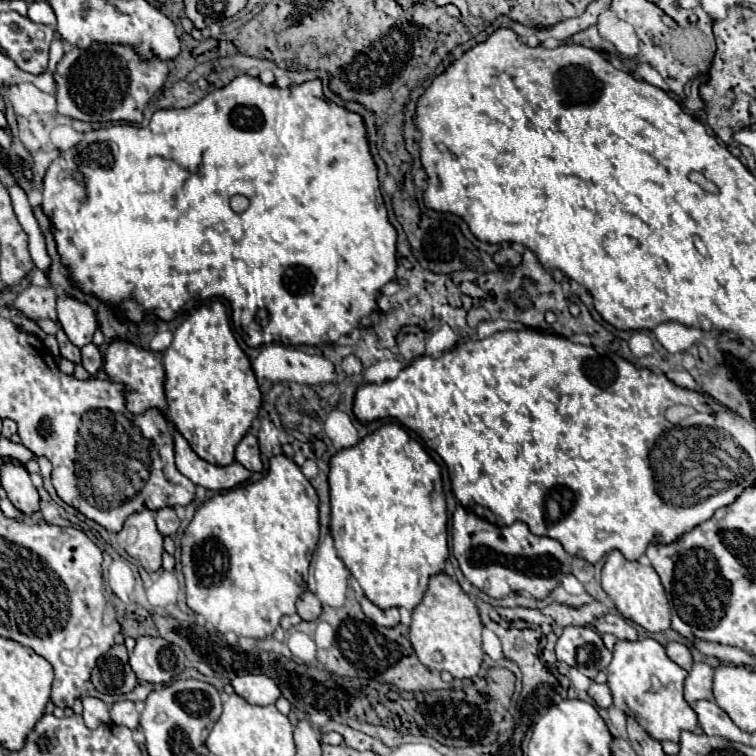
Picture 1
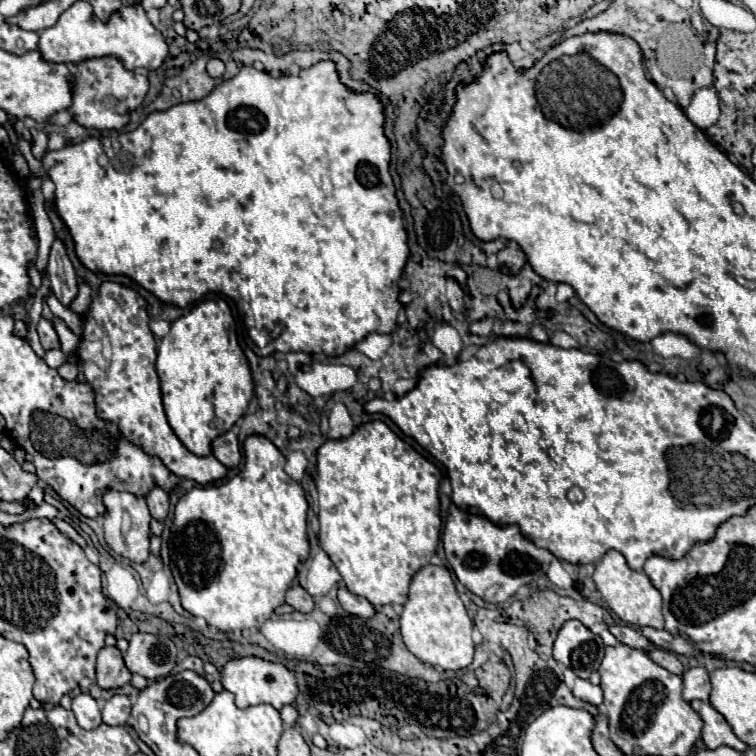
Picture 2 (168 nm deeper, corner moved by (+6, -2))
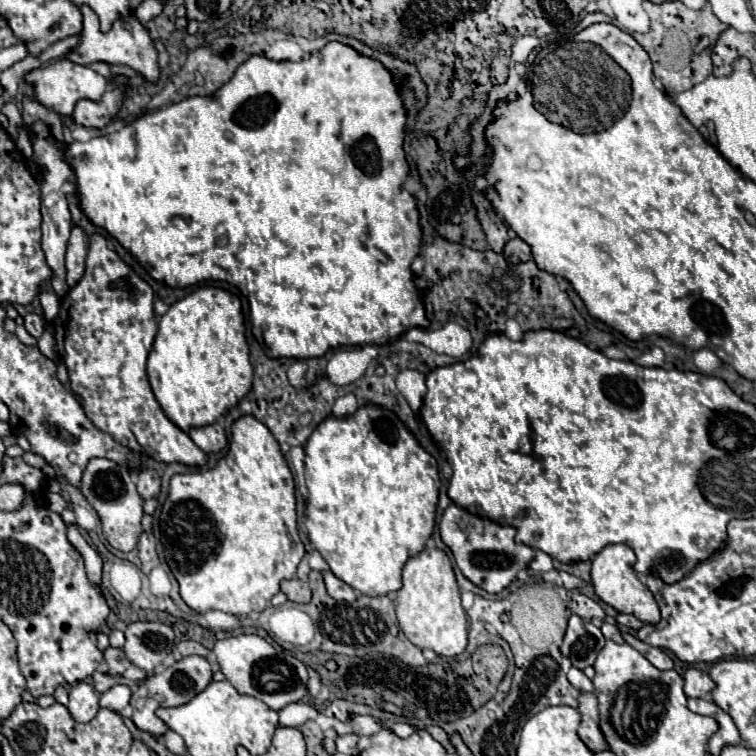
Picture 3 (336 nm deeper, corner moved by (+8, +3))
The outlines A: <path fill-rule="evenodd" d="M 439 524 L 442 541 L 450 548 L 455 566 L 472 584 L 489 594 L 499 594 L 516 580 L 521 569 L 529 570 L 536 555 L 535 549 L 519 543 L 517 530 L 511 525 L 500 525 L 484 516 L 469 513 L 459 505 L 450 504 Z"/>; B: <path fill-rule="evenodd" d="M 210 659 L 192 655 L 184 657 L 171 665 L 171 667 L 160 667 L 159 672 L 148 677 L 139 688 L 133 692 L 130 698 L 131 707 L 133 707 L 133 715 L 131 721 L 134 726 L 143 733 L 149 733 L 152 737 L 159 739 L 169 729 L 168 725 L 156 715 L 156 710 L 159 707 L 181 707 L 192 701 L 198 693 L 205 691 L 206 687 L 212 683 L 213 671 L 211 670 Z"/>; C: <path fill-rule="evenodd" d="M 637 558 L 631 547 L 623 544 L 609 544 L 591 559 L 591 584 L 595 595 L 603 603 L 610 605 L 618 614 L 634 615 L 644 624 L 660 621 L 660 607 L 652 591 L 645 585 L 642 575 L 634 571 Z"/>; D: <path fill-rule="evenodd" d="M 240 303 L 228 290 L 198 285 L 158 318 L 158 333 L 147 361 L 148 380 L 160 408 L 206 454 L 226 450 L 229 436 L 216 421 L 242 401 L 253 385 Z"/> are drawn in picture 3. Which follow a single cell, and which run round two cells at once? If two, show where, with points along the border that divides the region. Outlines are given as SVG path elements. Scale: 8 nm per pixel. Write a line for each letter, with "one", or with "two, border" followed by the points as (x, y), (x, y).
A: one
B: one
C: one
D: two, border (215, 422), (194, 427), (189, 433)

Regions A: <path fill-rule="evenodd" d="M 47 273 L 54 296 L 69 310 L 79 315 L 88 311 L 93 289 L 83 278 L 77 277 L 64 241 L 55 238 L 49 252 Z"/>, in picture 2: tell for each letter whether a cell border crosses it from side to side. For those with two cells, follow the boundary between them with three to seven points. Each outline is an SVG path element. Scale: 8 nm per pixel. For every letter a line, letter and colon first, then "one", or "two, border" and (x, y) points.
A: two, border (77, 277), (77, 289), (68, 306)

